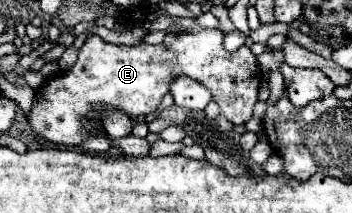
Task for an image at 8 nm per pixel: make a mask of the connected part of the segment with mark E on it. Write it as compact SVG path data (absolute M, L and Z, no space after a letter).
M196 25L194 29L182 31L178 35L166 35L164 43L160 43L160 45L148 45L148 43L134 45L134 47L112 45L112 43L102 41L102 37L98 37L98 35L88 35L84 39L82 47L78 49L76 65L70 71L62 71L60 75L50 77L40 87L44 97L42 97L42 101L34 101L32 111L28 115L28 121L38 135L46 137L52 143L80 145L90 135L92 127L88 125L88 121L100 119L102 107L116 107L132 119L154 113L156 107L160 105L160 101L164 99L164 95L170 91L170 83L174 81L174 77L186 75L186 77L202 83L206 89L210 89L212 101L218 103L222 117L226 117L234 125L244 125L252 117L254 105L258 101L256 97L258 97L258 89L260 89L262 71L256 63L256 57L252 55L252 51L248 47L240 47L238 51L228 53L222 47L222 39L224 39L224 35L220 29L204 29L200 25Z

